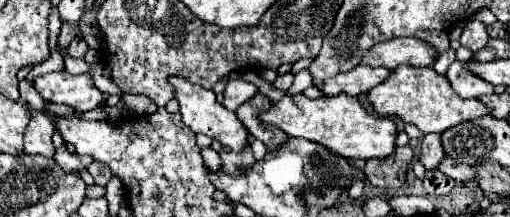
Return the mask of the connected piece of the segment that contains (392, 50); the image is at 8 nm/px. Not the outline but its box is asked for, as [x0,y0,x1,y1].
[361,39,435,71]

